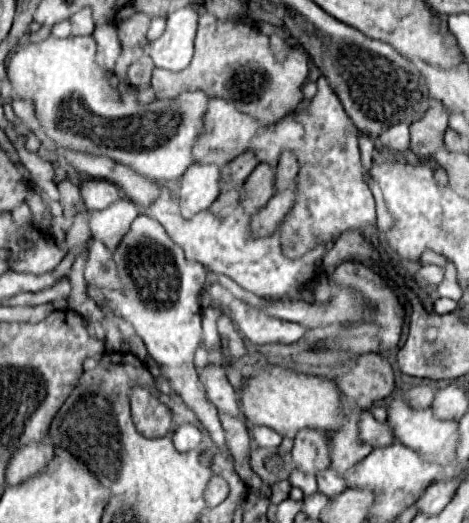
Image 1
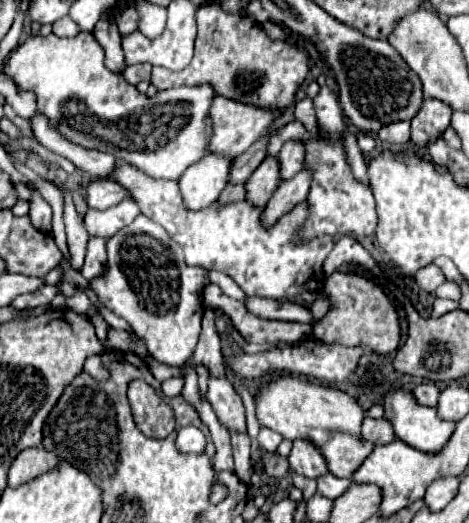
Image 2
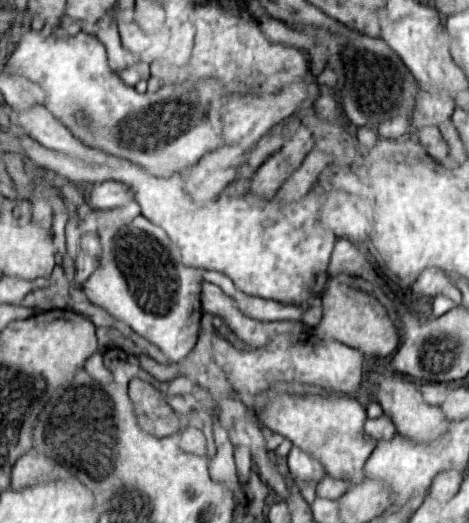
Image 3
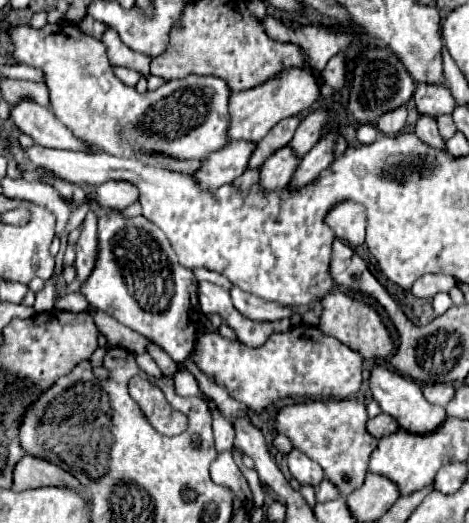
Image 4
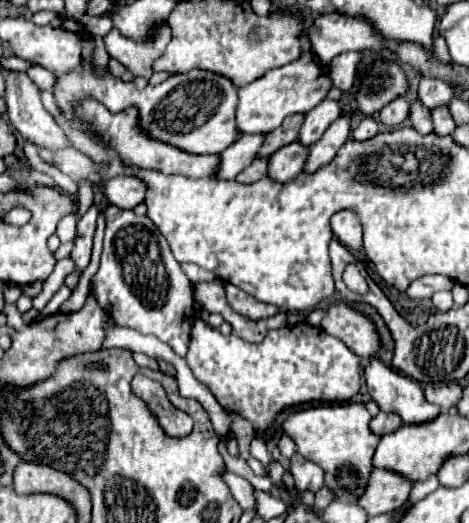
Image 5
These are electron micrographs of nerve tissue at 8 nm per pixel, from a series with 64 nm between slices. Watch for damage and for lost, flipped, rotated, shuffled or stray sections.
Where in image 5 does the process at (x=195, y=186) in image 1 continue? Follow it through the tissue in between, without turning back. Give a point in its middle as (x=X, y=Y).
(x=240, y=156)

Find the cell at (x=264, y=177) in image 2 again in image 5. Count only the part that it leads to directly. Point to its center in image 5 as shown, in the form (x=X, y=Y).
(x=290, y=162)

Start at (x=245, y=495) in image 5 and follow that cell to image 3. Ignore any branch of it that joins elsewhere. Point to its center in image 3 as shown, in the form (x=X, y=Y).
(x=222, y=467)

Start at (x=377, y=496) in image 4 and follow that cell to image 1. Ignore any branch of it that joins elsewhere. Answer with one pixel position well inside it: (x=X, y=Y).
(x=344, y=513)

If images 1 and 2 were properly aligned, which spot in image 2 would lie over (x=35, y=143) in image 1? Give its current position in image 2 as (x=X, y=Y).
(x=35, y=143)

